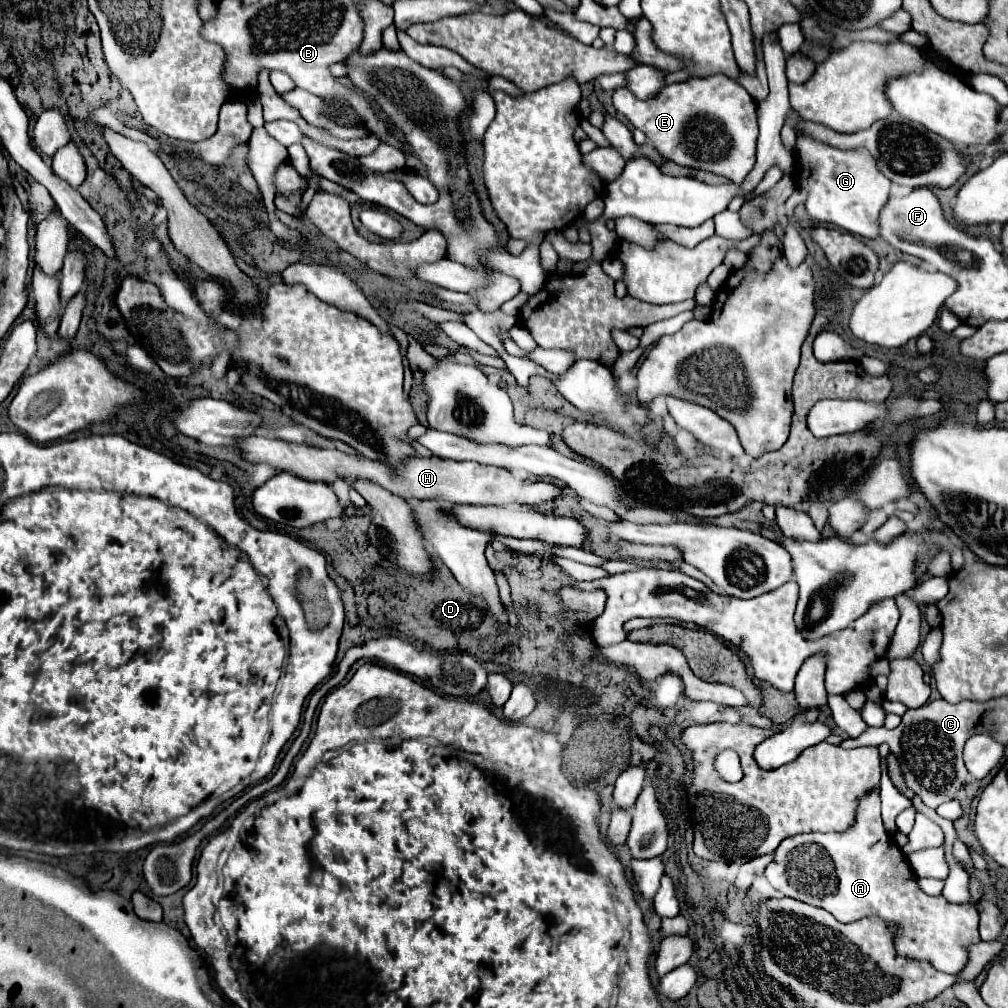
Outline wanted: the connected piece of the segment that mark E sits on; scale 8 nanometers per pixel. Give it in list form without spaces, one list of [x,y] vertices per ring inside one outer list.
[[[724,74],[710,78],[690,78],[666,86],[652,100],[638,100],[628,88],[618,88],[612,98],[634,128],[642,130],[656,150],[680,166],[708,170],[742,184],[756,162],[756,102],[738,82]]]

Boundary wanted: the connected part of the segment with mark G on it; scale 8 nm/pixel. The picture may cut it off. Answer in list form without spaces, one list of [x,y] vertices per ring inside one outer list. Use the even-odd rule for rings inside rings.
[[[802,130],[796,132],[796,170],[794,182],[802,190],[808,192],[806,210],[814,222],[830,222],[840,226],[842,230],[864,236],[876,238],[878,236],[878,214],[880,208],[886,204],[890,194],[890,180],[878,170],[876,160],[870,156],[868,150],[840,150],[828,146],[824,142],[806,136]]]

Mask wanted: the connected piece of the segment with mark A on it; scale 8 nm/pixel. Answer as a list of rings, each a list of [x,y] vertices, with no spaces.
[[[878,790],[860,798],[856,820],[846,832],[810,832],[786,838],[764,874],[774,890],[824,908],[840,922],[866,916],[882,918],[896,932],[894,948],[900,956],[926,960],[938,972],[960,974],[968,964],[968,946],[980,942],[976,906],[950,904],[944,896],[928,896],[920,890],[908,858],[884,828]]]

